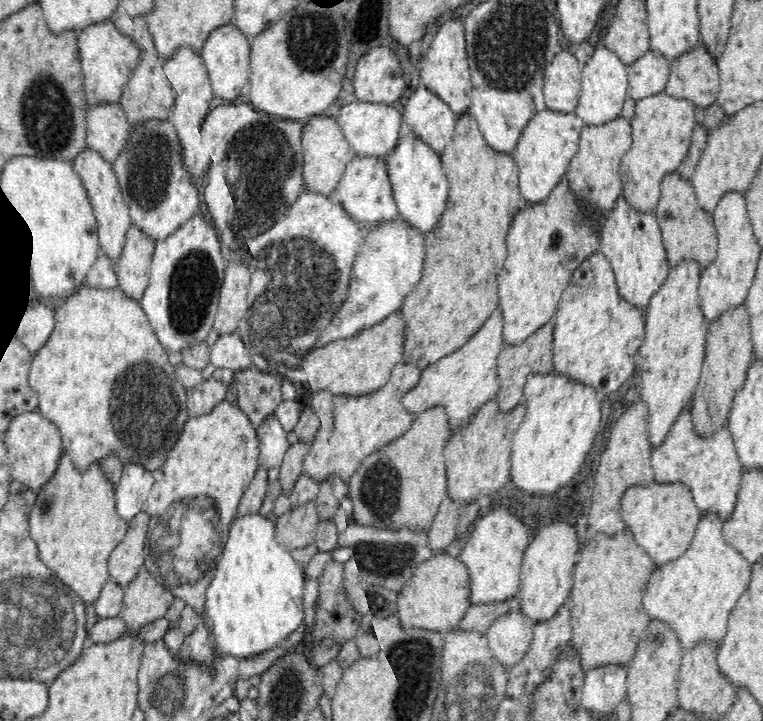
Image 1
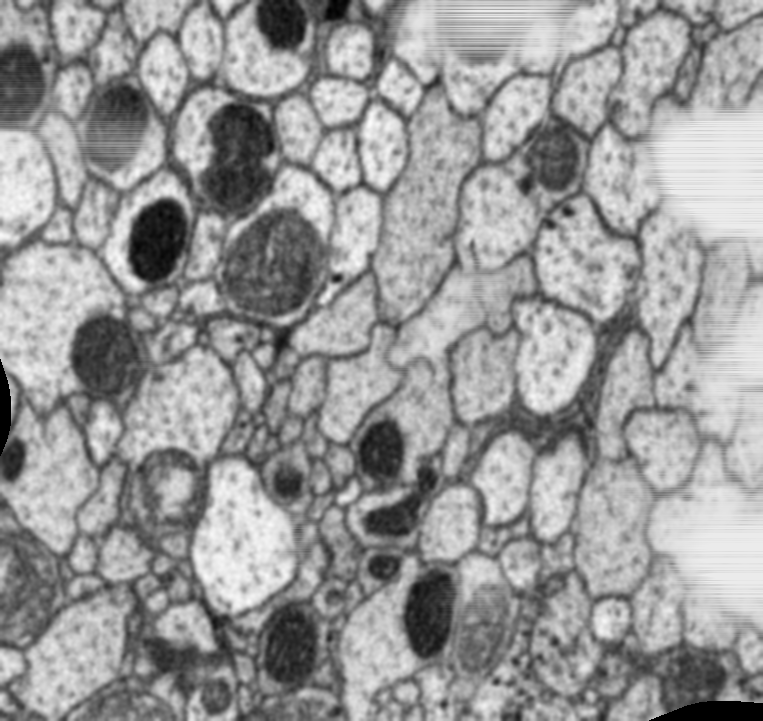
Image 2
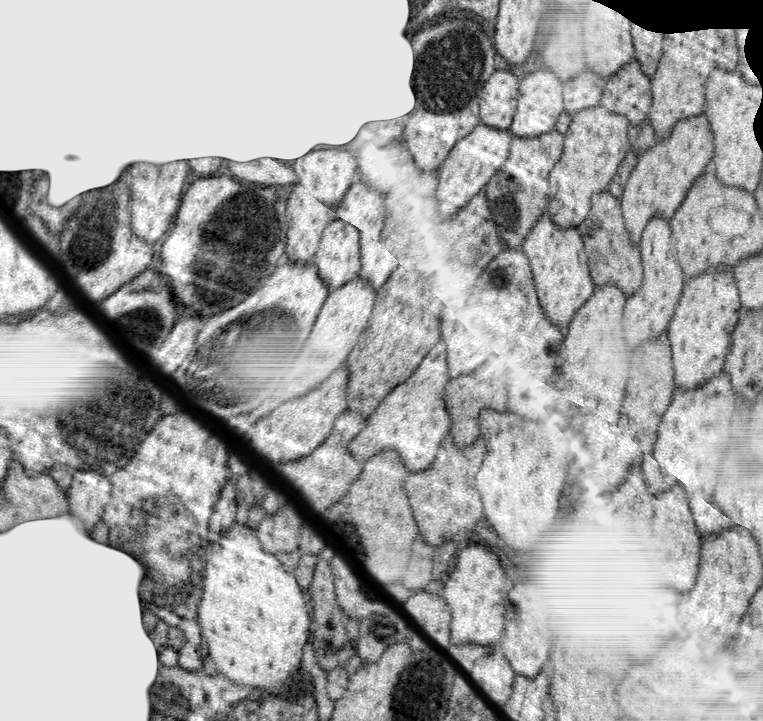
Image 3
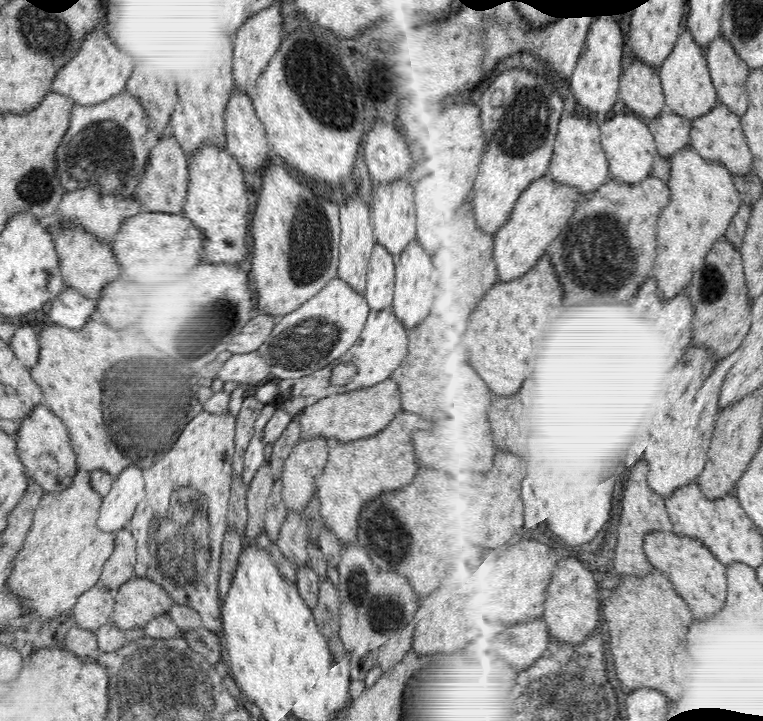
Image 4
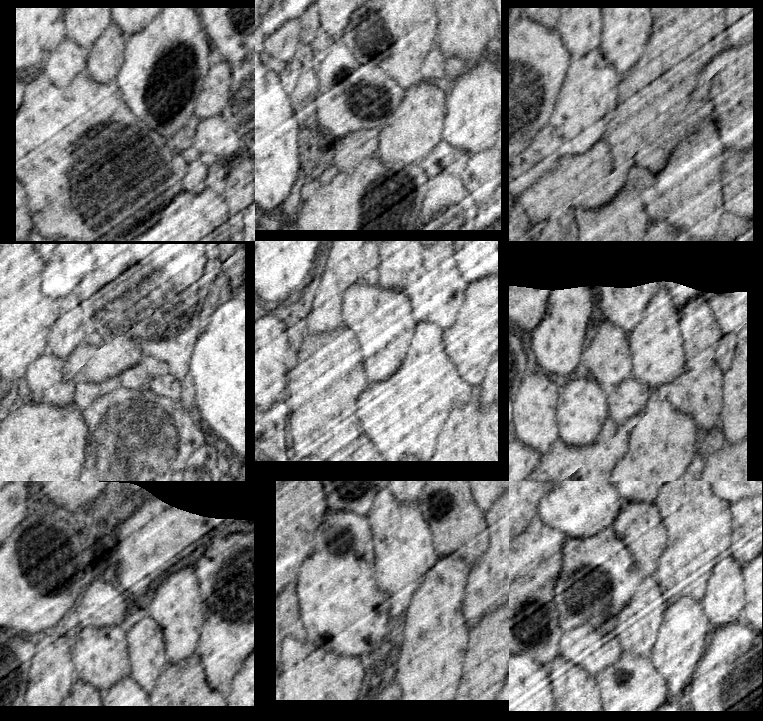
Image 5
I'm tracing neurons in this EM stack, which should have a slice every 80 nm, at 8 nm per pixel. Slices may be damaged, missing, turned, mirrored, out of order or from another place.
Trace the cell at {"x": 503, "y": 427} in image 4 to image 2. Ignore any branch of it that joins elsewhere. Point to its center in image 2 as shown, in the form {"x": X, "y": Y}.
{"x": 497, "y": 290}

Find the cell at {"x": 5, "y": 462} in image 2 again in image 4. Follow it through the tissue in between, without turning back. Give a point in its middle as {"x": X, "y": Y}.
{"x": 62, "y": 558}

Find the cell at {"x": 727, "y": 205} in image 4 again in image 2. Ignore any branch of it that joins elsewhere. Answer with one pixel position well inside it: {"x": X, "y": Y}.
{"x": 653, "y": 49}

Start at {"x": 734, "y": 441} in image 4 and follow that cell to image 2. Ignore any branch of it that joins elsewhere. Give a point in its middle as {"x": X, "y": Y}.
{"x": 726, "y": 274}

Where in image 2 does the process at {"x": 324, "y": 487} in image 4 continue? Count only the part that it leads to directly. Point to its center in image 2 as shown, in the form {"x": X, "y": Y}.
{"x": 357, "y": 385}

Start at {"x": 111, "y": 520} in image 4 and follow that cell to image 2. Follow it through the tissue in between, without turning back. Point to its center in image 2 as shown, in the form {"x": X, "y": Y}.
{"x": 104, "y": 427}

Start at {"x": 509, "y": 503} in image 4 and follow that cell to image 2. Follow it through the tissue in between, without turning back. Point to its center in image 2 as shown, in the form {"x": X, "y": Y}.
{"x": 483, "y": 366}

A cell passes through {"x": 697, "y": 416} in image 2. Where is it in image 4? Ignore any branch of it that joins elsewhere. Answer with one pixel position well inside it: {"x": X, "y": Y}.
{"x": 722, "y": 527}

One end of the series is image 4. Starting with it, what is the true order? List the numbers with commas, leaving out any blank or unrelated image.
4, 5, 3, 1, 2

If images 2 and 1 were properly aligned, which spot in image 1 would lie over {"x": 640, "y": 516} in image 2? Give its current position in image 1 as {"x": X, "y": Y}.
{"x": 638, "y": 575}

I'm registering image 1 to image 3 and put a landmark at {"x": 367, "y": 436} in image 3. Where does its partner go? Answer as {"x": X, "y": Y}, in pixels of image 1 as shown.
{"x": 420, "y": 399}

